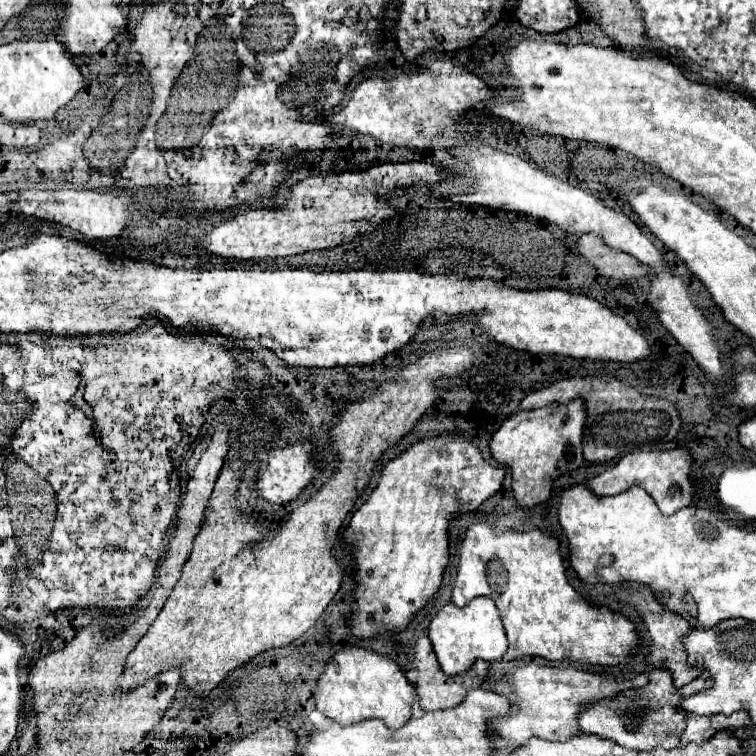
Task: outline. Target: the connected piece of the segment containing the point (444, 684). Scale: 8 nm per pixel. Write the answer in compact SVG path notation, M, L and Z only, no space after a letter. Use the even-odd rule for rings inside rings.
M422 635L418 641L416 641L416 651L414 651L414 659L412 659L414 667L416 667L416 681L414 681L414 687L416 687L416 693L420 695L420 707L424 711L438 711L438 709L448 709L448 707L454 707L458 705L464 695L468 693L468 689L472 687L478 687L484 677L486 677L486 669L488 669L488 663L486 661L476 661L468 671L456 675L456 677L448 677L442 673L440 665L438 665L438 659L434 655L434 649L432 649L432 643L428 639L428 635Z

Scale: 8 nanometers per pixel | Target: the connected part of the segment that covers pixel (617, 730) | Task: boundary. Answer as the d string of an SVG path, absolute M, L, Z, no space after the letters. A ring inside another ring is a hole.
M652 669L646 673L648 683L640 689L624 689L612 699L600 699L588 707L584 707L578 715L578 725L582 733L594 733L602 739L612 739L628 749L650 751L656 747L674 749L680 739L680 731L684 729L684 711L676 711L676 703L680 699L690 697L708 687L708 679L696 677L682 689L672 685L672 675L666 669Z

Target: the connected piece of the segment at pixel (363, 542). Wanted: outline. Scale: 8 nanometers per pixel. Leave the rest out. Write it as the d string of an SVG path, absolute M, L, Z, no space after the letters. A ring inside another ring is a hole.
M444 433L438 437L426 437L410 443L398 457L388 459L380 471L376 487L370 491L366 501L352 515L346 527L346 541L352 543L356 557L356 605L352 617L352 639L376 637L382 633L400 631L408 625L418 609L438 591L442 573L448 563L448 521L450 515L468 513L482 505L484 499L494 495L504 481L504 467L490 465L480 449L466 437Z

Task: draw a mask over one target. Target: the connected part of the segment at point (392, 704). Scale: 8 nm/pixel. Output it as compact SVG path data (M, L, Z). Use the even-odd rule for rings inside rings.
M346 645L336 651L326 663L314 695L318 711L344 725L376 717L382 719L390 729L400 729L410 719L412 683L392 659L364 647Z

